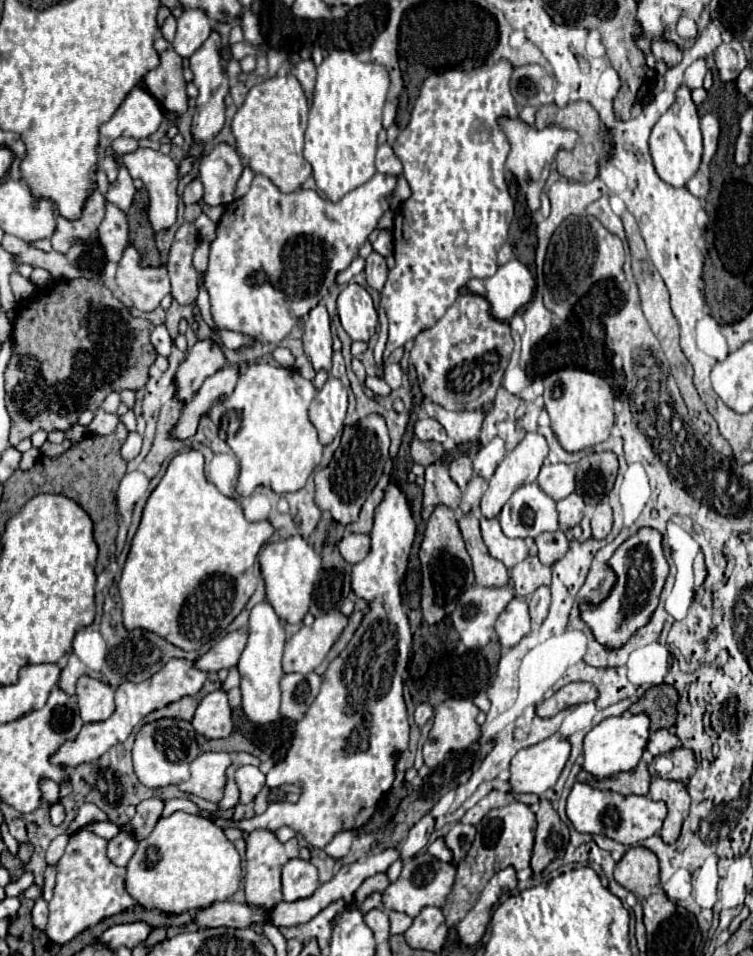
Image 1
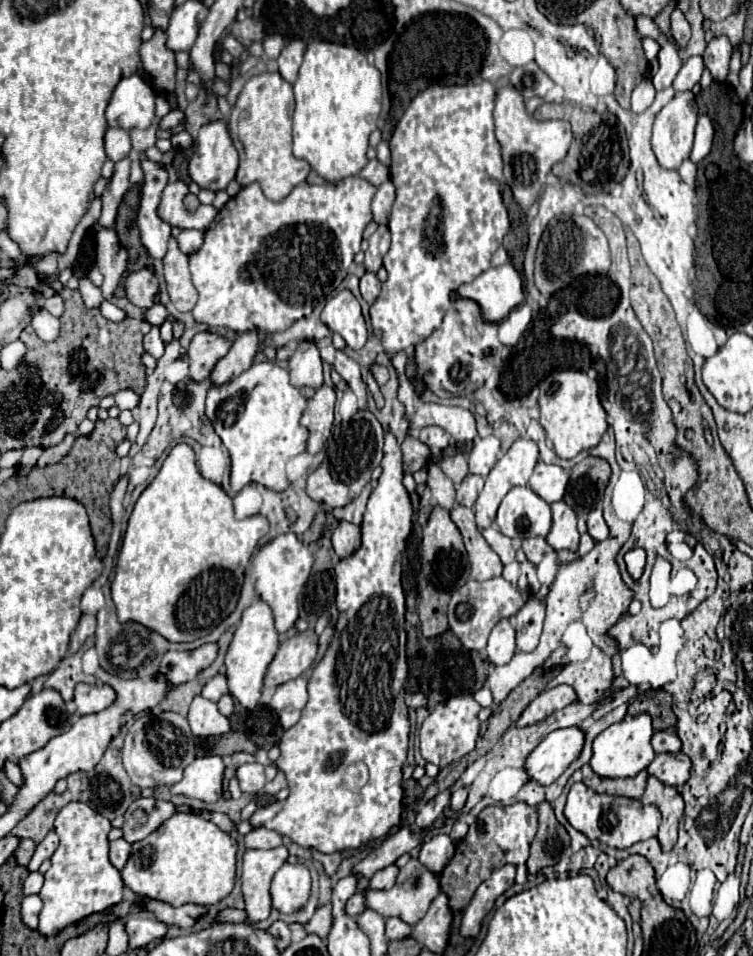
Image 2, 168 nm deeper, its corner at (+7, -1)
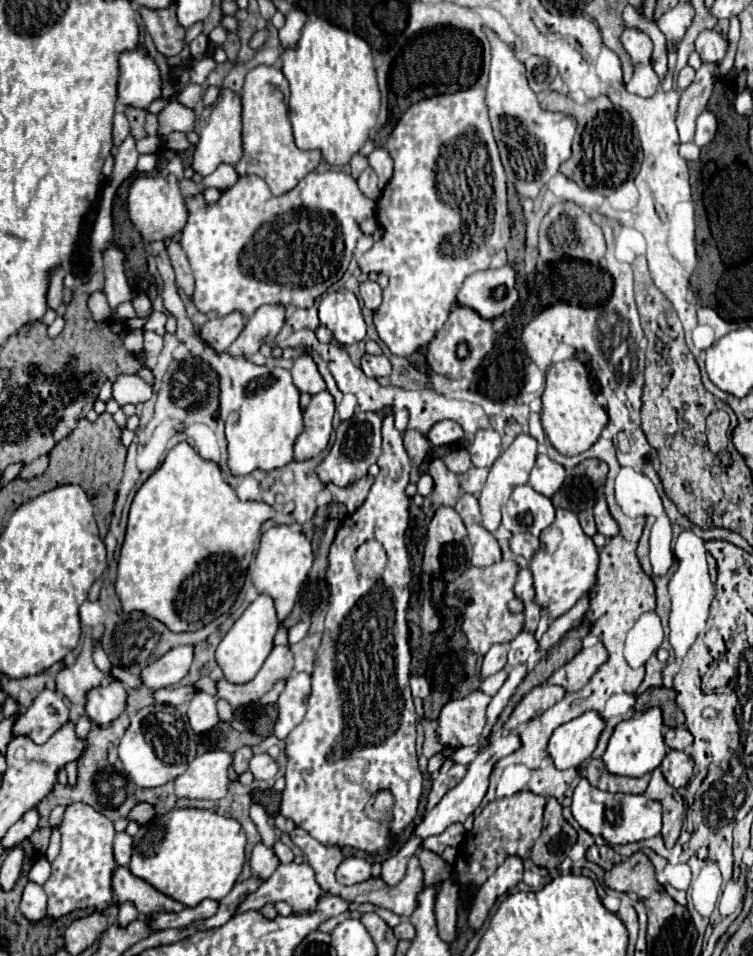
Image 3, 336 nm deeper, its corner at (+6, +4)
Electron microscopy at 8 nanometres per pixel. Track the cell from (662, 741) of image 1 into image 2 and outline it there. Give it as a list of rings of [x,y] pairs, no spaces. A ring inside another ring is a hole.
[[[656,731],[652,737],[652,747],[656,753],[678,753],[682,747],[682,741],[676,733]]]

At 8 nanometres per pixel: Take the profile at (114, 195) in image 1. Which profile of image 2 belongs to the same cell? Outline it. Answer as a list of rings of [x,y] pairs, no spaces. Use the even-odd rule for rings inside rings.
[[[130,157],[120,159],[114,167],[114,175],[108,181],[104,193],[102,193],[102,213],[98,219],[98,227],[104,229],[112,229],[114,227],[114,219],[116,219],[116,209],[122,201],[122,195],[128,191],[130,187]]]

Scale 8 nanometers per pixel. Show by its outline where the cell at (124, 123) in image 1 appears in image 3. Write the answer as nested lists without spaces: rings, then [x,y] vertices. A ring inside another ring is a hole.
[[[135,48],[121,54],[119,66],[119,102],[123,106],[147,110],[149,104],[161,94],[161,76],[155,60],[143,54],[143,48]]]

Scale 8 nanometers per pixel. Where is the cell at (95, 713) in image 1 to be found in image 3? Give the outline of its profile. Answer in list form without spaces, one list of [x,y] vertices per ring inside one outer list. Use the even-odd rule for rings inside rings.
[[[113,680],[87,692],[85,712],[97,724],[109,724],[121,716],[127,702],[127,690],[123,682]]]

